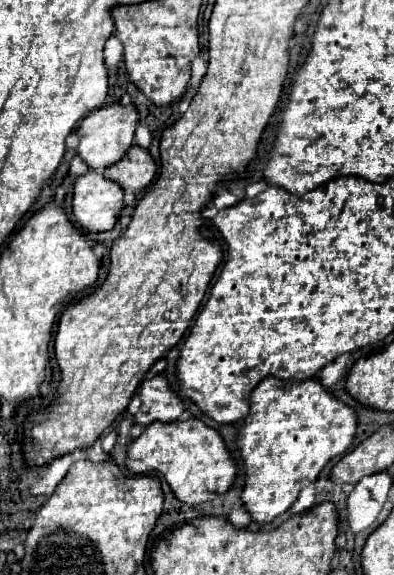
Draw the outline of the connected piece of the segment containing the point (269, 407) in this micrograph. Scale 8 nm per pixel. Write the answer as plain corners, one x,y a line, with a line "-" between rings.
265,377
253,389
251,411
237,437
247,473
241,499
253,521
265,525
283,515
297,501
299,491
313,483
333,457
351,447
355,433
357,411
335,399
319,379
291,383

